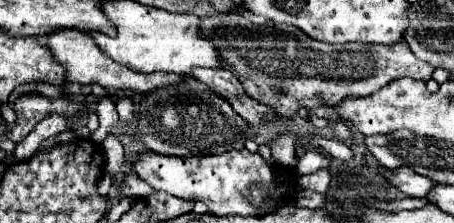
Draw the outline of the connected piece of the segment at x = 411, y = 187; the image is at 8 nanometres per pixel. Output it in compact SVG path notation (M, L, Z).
M380 168L380 174L394 188L398 188L400 192L404 192L406 196L412 196L412 198L424 198L434 188L434 182L430 178L420 176L420 174L412 172L410 168L396 168L396 170Z

